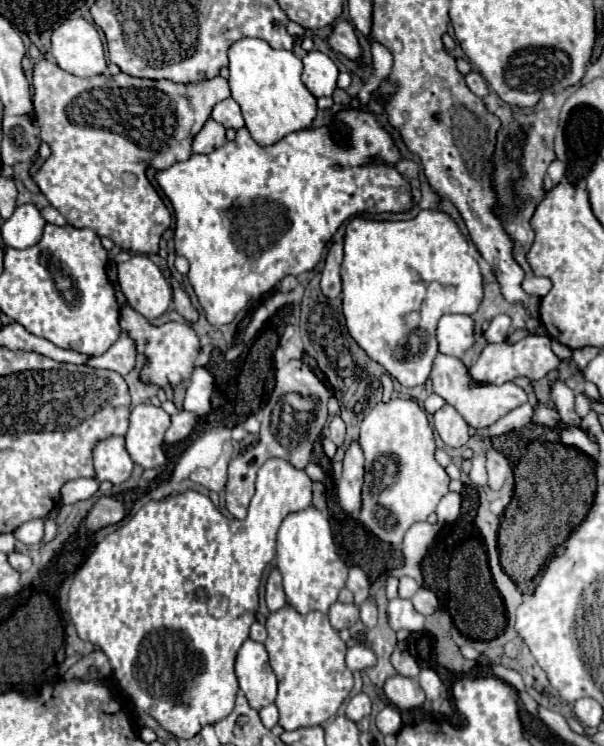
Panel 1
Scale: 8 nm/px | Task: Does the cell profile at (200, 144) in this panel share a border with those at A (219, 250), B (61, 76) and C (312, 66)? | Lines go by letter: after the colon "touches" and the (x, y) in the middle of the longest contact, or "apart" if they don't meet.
A: touches (211, 151)
B: touches (197, 133)
C: apart

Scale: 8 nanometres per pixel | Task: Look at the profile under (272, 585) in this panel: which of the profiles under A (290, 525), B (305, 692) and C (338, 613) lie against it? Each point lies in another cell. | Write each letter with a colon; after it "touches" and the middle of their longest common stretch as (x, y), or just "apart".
A: touches (282, 581)
B: touches (278, 608)
C: apart

